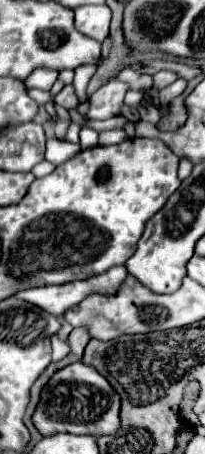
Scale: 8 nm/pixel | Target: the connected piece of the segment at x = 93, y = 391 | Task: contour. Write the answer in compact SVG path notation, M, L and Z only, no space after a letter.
M77 361L57 369L41 391L39 403L33 411L33 425L43 437L55 433L73 435L113 435L119 427L119 395L93 367Z

